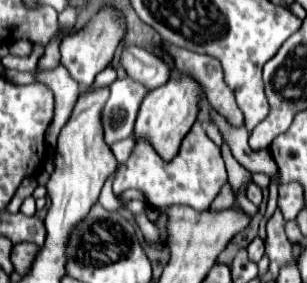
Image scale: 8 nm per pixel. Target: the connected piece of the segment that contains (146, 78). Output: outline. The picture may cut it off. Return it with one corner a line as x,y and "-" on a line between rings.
126,47
122,53
122,67
132,79
140,81
148,89
168,83
172,75
172,69
168,69
166,61
160,61
154,51
142,47

